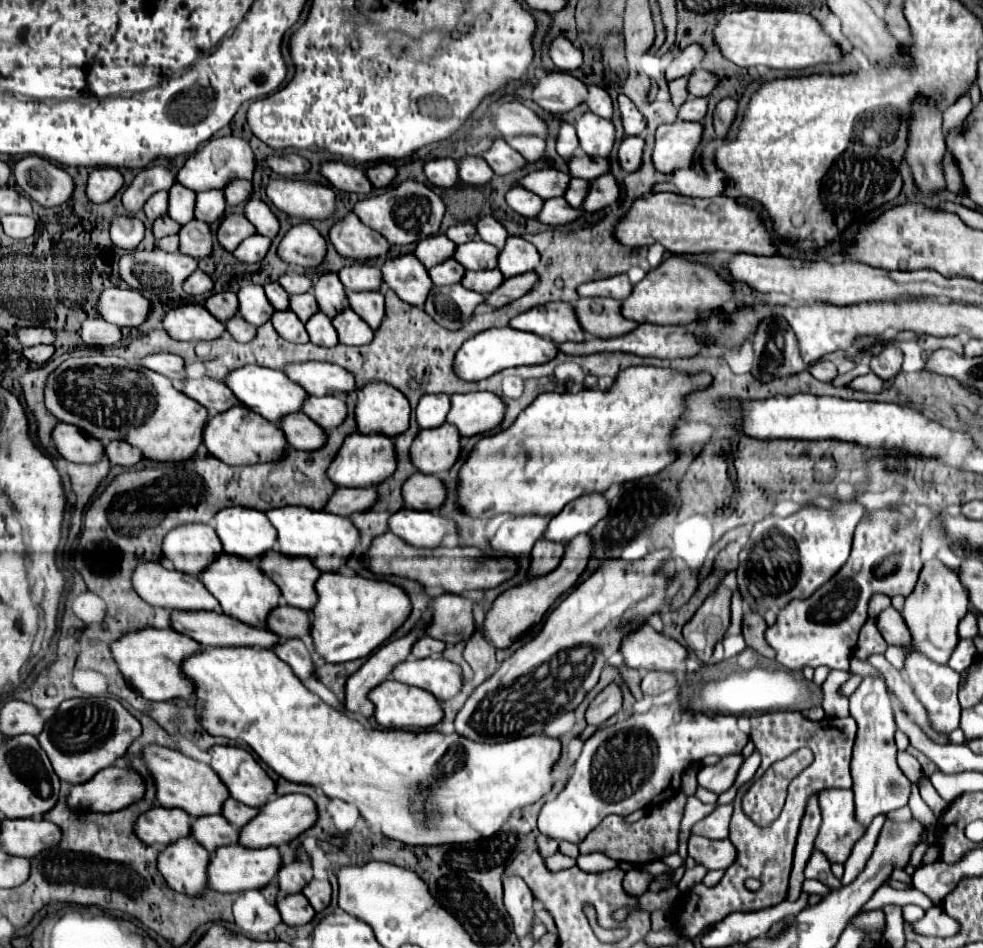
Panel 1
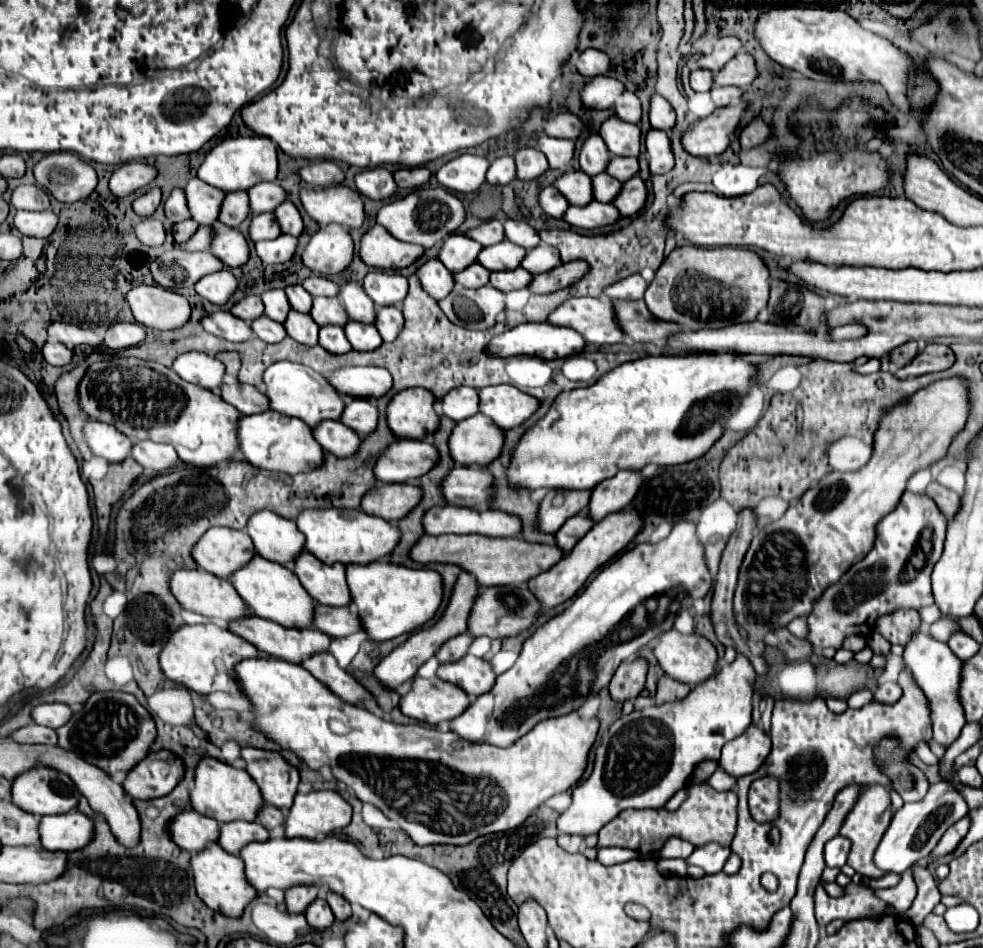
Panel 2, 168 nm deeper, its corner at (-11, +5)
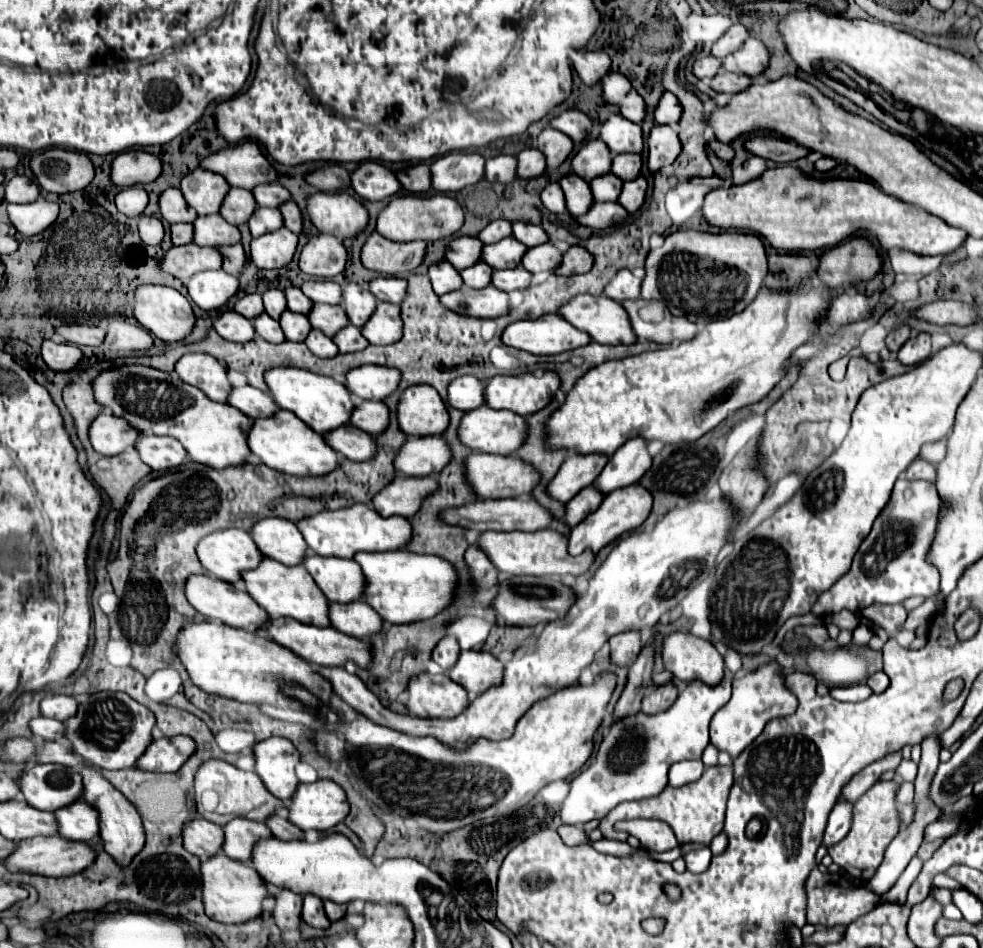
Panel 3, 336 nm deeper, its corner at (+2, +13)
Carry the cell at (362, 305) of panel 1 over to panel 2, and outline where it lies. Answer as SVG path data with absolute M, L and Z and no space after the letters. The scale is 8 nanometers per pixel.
M384 306L384 308L380 308L374 324L376 324L382 340L392 342L400 334L400 330L404 326L404 316L402 316L400 306Z

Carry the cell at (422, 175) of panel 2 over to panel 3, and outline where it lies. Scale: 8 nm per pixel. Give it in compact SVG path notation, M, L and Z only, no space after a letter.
M415 164L415 166L409 166L409 168L403 168L397 174L397 180L401 182L401 186L407 190L407 192L413 192L413 194L423 194L431 188L431 182L429 182L429 166L427 164Z

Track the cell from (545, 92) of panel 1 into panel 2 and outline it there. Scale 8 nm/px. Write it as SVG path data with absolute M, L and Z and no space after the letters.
M596 76L590 80L590 84L582 90L582 102L588 108L598 108L606 110L612 108L614 102L622 96L622 82L608 78L608 76Z

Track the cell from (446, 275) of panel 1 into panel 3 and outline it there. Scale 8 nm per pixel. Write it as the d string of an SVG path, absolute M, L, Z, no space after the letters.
M475 262L473 266L469 268L463 268L459 270L461 278L463 278L463 284L469 286L469 288L479 288L479 286L487 286L489 284L489 274L493 272L493 268L485 262Z

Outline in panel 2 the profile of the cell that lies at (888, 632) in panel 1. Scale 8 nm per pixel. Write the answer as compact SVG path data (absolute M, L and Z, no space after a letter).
M918 632L912 636L908 646L904 648L904 662L910 668L916 684L926 692L930 698L932 708L932 728L934 728L934 740L942 746L950 746L958 736L964 722L964 712L958 702L958 686L960 686L960 668L962 662L952 654L948 644L942 644L934 640L928 632Z

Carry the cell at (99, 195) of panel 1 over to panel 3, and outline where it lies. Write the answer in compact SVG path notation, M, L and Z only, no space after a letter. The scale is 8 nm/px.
M143 150L121 152L111 164L111 182L121 188L153 182L159 174L161 174L159 158Z

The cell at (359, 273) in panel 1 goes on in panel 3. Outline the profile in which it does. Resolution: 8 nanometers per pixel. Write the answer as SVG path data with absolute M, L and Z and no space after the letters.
M395 276L375 278L375 280L369 282L369 292L377 300L401 304L401 298L405 296L405 280L403 278L395 278Z

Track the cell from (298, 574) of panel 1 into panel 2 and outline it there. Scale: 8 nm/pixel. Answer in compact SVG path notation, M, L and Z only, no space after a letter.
M304 550L296 560L292 570L300 578L302 586L310 596L324 606L348 606L350 590L346 586L346 566L324 564L314 554Z

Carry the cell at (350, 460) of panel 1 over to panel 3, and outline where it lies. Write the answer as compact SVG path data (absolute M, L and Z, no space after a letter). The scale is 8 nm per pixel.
M409 436L393 458L395 472L403 476L429 476L445 468L449 448L441 436Z

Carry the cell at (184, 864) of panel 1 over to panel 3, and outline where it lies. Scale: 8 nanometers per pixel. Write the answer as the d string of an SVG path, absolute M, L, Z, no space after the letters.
M215 854L201 862L201 890L205 914L223 924L241 924L261 916L261 902L269 896L265 882L259 874L255 874L251 864L227 858L225 854Z

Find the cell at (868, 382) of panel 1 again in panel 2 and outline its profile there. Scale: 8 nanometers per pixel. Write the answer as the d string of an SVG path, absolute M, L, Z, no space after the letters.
M928 344L908 366L900 368L896 372L898 378L910 378L910 376L922 376L926 372L940 372L954 364L954 352L944 344Z

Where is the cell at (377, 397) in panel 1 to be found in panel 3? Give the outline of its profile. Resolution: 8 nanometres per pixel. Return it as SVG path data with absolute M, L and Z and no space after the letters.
M417 384L403 390L397 402L397 422L405 436L431 436L447 428L449 414L437 390Z

